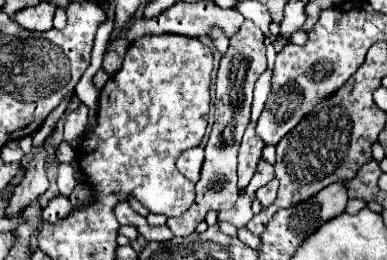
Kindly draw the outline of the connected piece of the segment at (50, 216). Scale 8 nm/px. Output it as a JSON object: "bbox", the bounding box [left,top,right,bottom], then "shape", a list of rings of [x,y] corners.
{"bbox":[42,194,72,222],"shape":[[[62,194],[60,196],[56,196],[54,200],[50,200],[48,202],[48,206],[44,208],[44,212],[42,212],[42,218],[46,220],[46,222],[60,222],[60,220],[64,220],[68,214],[72,212],[72,206],[70,206],[70,200],[68,198],[64,198]]]}

